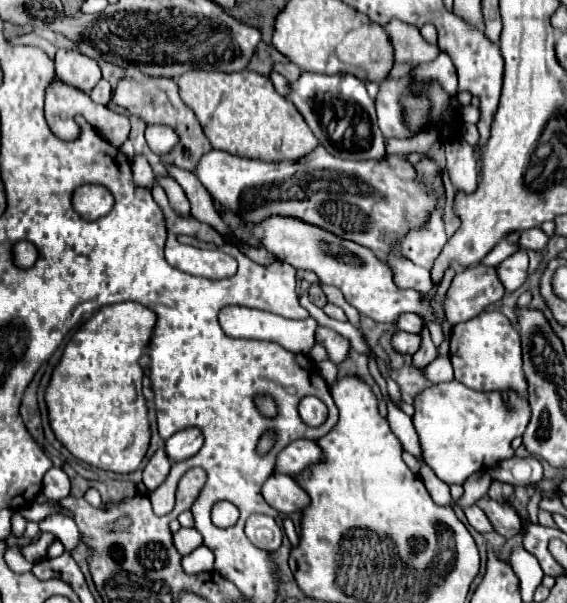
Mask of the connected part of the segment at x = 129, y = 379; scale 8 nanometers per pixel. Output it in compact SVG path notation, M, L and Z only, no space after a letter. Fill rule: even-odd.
M128 301L102 307L70 339L46 389L50 425L62 445L78 459L106 471L132 473L150 445L148 407L142 395L142 349L156 325L156 313Z

